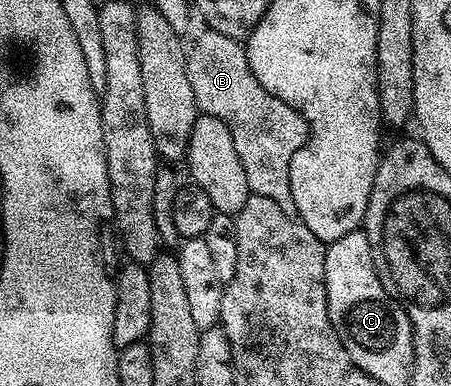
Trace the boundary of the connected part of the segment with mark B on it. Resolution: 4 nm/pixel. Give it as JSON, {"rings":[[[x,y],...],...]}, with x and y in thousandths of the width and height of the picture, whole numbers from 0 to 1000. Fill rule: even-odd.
{"rings":[[[463,75],[448,83],[430,101],[430,114],[419,114],[412,135],[417,158],[417,210],[426,210],[426,241],[435,241],[435,272],[441,290],[470,303],[488,303],[497,324],[506,324],[506,345],[514,345],[514,365],[523,376],[523,399],[532,404],[532,427],[541,427],[541,451],[550,459],[557,497],[576,510],[594,510],[594,521],[612,521],[639,562],[661,565],[656,521],[647,521],[647,479],[643,477],[643,430],[647,407],[670,383],[687,358],[687,324],[676,303],[647,272],[621,262],[559,189],[550,168],[543,119],[514,96],[497,96],[497,85],[479,85]]]}

